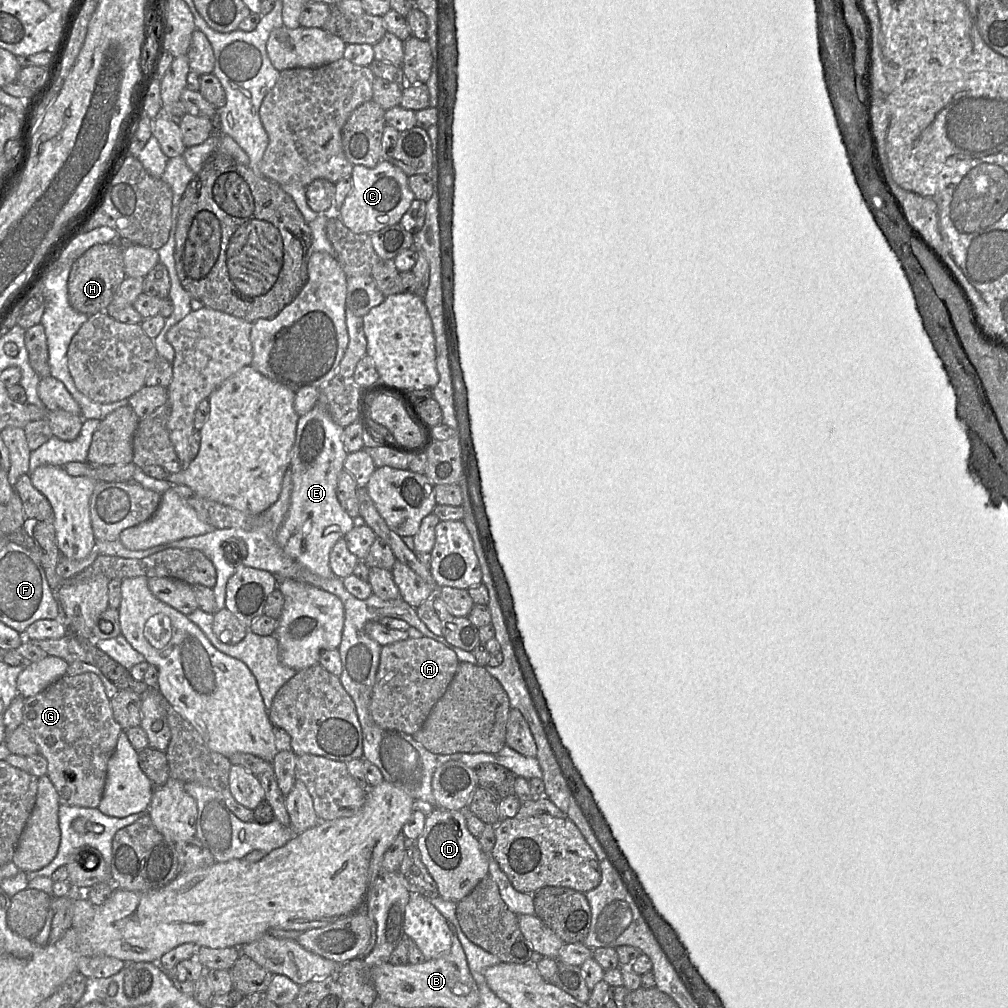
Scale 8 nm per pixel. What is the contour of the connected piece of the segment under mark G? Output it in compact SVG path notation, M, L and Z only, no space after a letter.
M94 673L64 675L45 690L24 700L22 725L37 744L38 754L47 760L46 776L54 785L61 805L98 808L108 761L115 752L119 735L124 731L113 717L110 702L101 680Z

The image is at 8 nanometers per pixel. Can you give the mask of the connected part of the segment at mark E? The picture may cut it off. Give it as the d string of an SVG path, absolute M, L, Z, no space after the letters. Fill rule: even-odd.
M318 403L308 413L299 417L290 459L292 473L290 505L277 532L277 543L287 556L325 578L334 576L329 566L332 547L356 524L356 520L342 508L337 496L338 476L344 469L344 460L348 454L343 444L343 430L344 428L337 425Z

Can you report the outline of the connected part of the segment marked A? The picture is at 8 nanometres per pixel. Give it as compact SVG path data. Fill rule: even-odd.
M430 637L407 638L381 646L380 662L369 703L374 722L408 735L417 732L443 696L459 664L456 654Z

